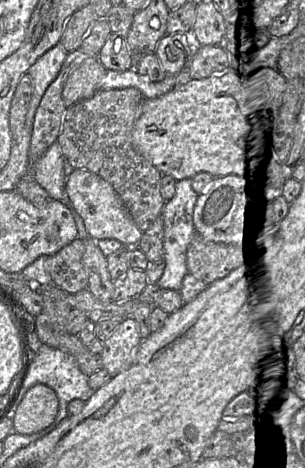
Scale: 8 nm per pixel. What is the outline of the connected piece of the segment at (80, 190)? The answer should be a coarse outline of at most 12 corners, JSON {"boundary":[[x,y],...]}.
{"boundary":[[87,169],[65,194],[89,238],[137,246],[143,232],[109,182]]}

